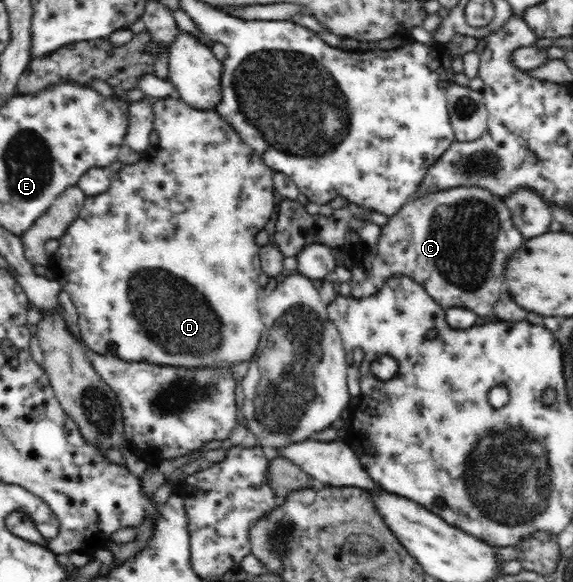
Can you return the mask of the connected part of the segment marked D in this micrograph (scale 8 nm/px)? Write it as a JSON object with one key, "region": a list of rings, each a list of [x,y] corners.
{"region":[[[176,96],[153,99],[151,106],[154,114],[153,129],[156,129],[159,135],[159,143],[157,144],[158,151],[156,151],[156,155],[154,155],[153,158],[148,159],[142,157],[131,166],[123,165],[120,170],[118,170],[116,173],[113,173],[112,180],[110,181],[111,185],[110,188],[108,188],[108,191],[100,193],[96,196],[87,196],[85,198],[80,214],[78,214],[78,217],[76,217],[72,223],[70,223],[70,227],[68,227],[66,233],[64,233],[64,235],[58,239],[58,242],[60,242],[60,247],[48,259],[48,265],[54,270],[56,276],[64,274],[66,275],[67,281],[70,281],[70,283],[75,285],[75,287],[66,287],[66,289],[70,291],[70,295],[72,295],[72,302],[78,311],[78,326],[81,341],[94,353],[98,353],[100,355],[107,355],[110,353],[111,355],[115,355],[118,357],[118,359],[124,361],[146,361],[158,365],[184,365],[186,368],[204,367],[204,365],[230,365],[230,368],[232,368],[240,361],[250,361],[251,357],[255,354],[256,348],[258,347],[260,333],[264,329],[264,323],[260,318],[260,302],[264,293],[259,282],[259,277],[261,274],[261,259],[259,251],[261,247],[256,244],[255,238],[260,231],[265,229],[265,225],[268,223],[268,221],[270,221],[272,214],[276,213],[278,203],[277,198],[273,195],[275,193],[275,186],[273,183],[274,171],[268,167],[268,165],[264,164],[262,158],[254,151],[254,149],[251,148],[250,145],[245,143],[245,141],[239,136],[239,133],[222,116],[220,116],[218,112],[214,110],[196,109],[194,106],[184,103],[184,101],[178,99]]]}

